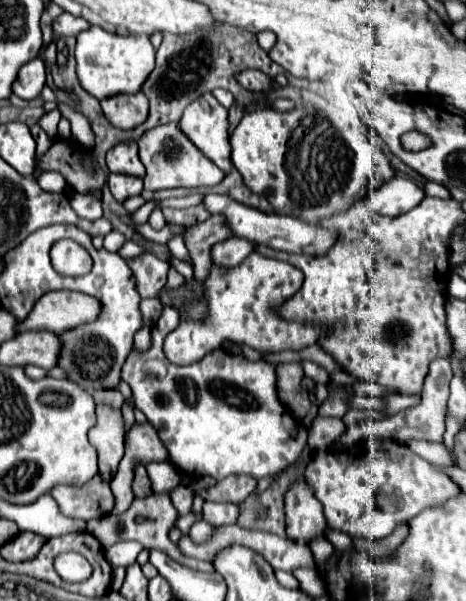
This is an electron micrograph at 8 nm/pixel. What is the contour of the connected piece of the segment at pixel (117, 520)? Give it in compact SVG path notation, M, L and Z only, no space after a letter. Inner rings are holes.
M152 493L144 499L134 499L130 509L124 511L122 515L102 515L102 517L96 517L96 519L90 519L86 521L86 531L90 535L94 535L98 539L98 543L102 543L102 549L110 549L114 543L118 541L124 541L124 539L136 539L136 537L146 537L146 547L152 547L152 549L160 549L162 553L170 555L174 561L178 561L180 565L186 565L186 567L192 567L196 571L214 571L212 563L206 563L202 559L194 559L194 557L188 557L180 551L180 547L176 543L170 541L168 533L170 529L174 527L178 519L178 511L176 507L172 505L170 501L170 495L166 493Z

